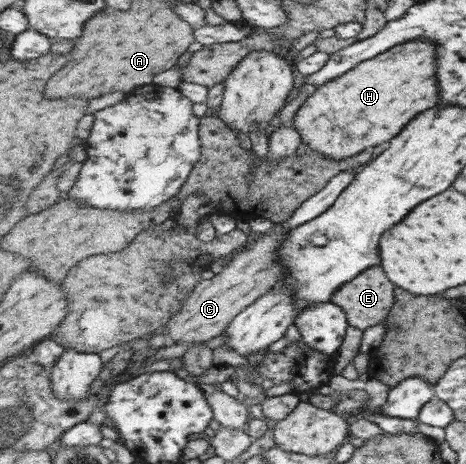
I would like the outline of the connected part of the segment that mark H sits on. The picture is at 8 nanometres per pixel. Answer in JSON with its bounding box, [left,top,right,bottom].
[292,38,442,160]

